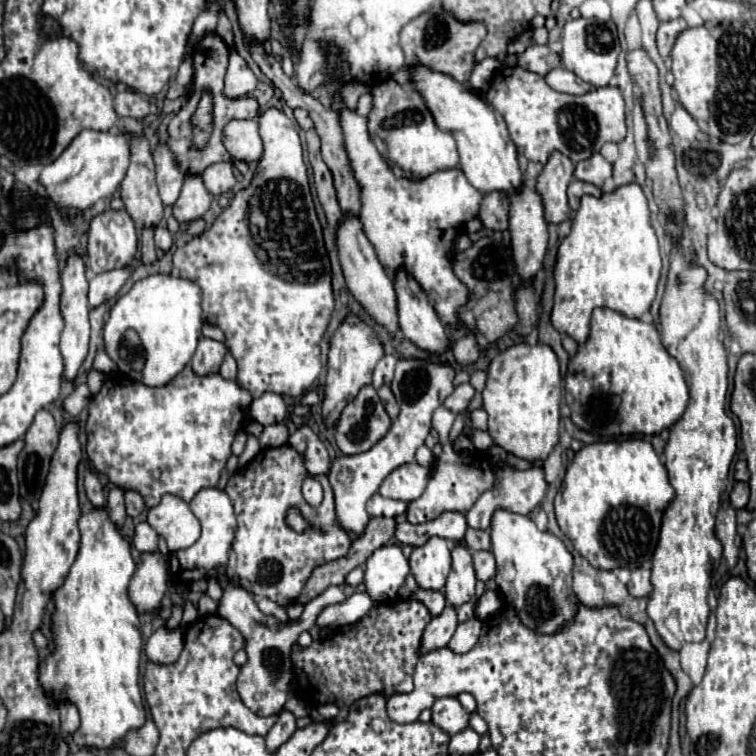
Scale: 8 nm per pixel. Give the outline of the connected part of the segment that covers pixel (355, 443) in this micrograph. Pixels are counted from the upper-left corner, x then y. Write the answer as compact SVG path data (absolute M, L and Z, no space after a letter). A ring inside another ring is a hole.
M365 385L355 399L347 403L337 425L335 439L343 455L369 451L391 427L391 419L373 385Z

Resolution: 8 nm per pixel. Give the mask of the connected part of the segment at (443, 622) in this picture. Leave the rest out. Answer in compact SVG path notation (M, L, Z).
M445 607L445 611L439 617L431 619L431 623L427 625L427 629L421 637L419 655L445 647L449 643L449 639L453 637L455 627L457 627L457 613L455 613L455 609Z

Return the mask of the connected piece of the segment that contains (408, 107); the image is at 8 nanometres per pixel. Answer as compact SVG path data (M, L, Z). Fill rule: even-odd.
M393 79L373 87L373 109L369 113L369 127L385 129L387 151L391 161L395 161L409 177L423 179L435 171L453 169L459 165L457 145L451 133L441 131L425 105L423 97L411 87L399 87Z

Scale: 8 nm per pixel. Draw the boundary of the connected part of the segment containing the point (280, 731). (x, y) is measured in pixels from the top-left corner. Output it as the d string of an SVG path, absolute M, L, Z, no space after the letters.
M283 709L283 711L279 713L275 725L271 727L271 731L269 731L267 737L265 737L265 739L267 739L267 749L269 749L271 753L275 753L275 751L295 733L295 729L297 729L297 725L295 725L295 715L293 715L291 711Z

